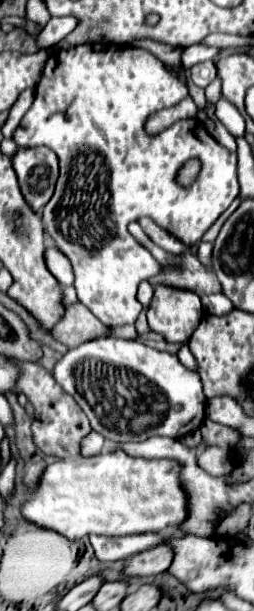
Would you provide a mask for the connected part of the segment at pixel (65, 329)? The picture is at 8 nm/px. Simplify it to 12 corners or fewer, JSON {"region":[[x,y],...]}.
{"region":[[83,303],[64,306],[51,337],[67,349],[95,337],[135,339],[133,325],[105,327]]}

